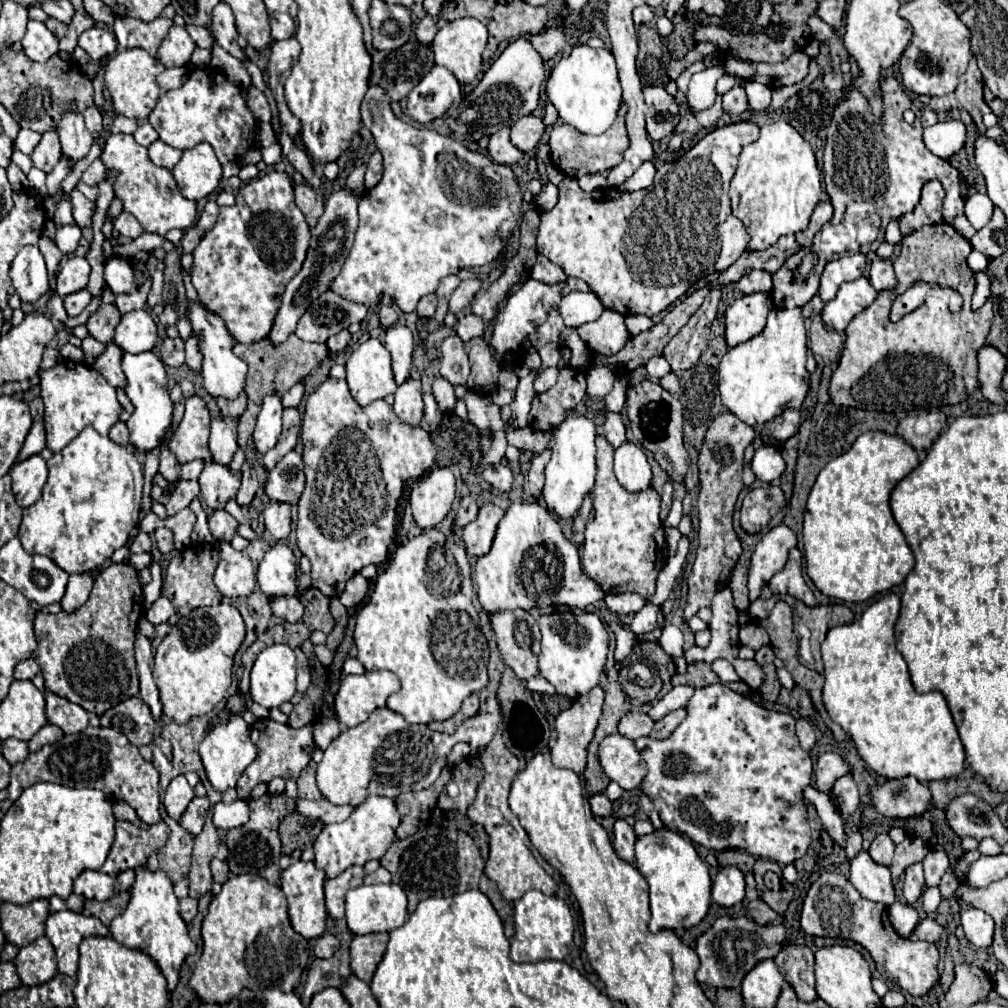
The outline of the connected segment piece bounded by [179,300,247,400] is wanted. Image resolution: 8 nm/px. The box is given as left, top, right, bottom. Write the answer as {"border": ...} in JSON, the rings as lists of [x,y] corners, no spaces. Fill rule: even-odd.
{"border":[[[179,300],[183,304],[183,308],[191,314],[191,322],[193,322],[193,330],[201,334],[203,342],[203,368],[201,368],[201,376],[203,376],[203,388],[207,394],[211,394],[213,398],[227,398],[227,400],[235,400],[245,386],[245,376],[247,376],[247,364],[237,358],[233,354],[233,344],[235,340],[231,338],[231,334],[227,332],[223,320],[219,316],[215,316],[213,312],[209,312],[207,308],[191,302],[191,300]]]}

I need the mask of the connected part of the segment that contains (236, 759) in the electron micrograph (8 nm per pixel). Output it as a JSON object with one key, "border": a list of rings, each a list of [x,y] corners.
{"border":[[[233,716],[227,724],[217,724],[201,742],[199,756],[203,760],[205,774],[217,792],[235,788],[235,784],[237,784],[239,776],[243,774],[243,770],[247,768],[247,764],[251,764],[251,760],[255,760],[255,746],[251,744],[249,724],[243,720],[243,716]]]}

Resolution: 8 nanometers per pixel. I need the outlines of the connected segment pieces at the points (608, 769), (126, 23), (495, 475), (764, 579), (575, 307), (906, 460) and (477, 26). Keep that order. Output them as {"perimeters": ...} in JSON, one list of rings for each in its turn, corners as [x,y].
{"perimeters":[[[[621,734],[607,736],[599,744],[599,762],[605,774],[623,790],[639,788],[647,774],[645,760],[639,756],[633,742]]],[[[115,18],[113,32],[123,48],[143,48],[151,56],[155,56],[159,44],[167,36],[173,20],[155,18],[153,22],[141,22],[135,18]]],[[[495,464],[491,468],[485,468],[481,472],[481,478],[501,492],[509,492],[513,486],[513,472],[509,466],[503,466],[503,464]]],[[[779,524],[777,528],[769,530],[761,542],[757,544],[753,558],[751,558],[751,568],[749,568],[749,600],[755,602],[761,594],[761,588],[777,574],[785,562],[787,562],[787,552],[789,548],[797,546],[795,532],[787,528],[785,524]]],[[[571,292],[561,300],[559,312],[565,326],[579,328],[591,320],[597,320],[603,312],[603,304],[595,294],[589,292]]],[[[871,430],[861,434],[845,454],[831,460],[819,472],[809,492],[807,508],[803,514],[803,544],[805,544],[807,574],[825,596],[843,602],[865,602],[885,590],[891,590],[893,586],[901,584],[907,578],[907,574],[915,564],[915,558],[891,514],[889,496],[891,490],[917,466],[919,466],[919,452],[911,444],[907,444],[903,438],[895,434]]],[[[475,18],[447,22],[433,40],[435,62],[455,74],[459,84],[471,84],[481,72],[481,54],[487,44],[487,28]]]]}

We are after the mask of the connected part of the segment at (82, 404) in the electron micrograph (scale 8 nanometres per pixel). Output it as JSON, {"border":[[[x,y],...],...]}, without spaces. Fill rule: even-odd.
{"border":[[[59,362],[53,368],[39,370],[41,400],[45,404],[45,436],[51,452],[61,452],[83,428],[93,428],[107,436],[109,428],[119,420],[123,408],[117,400],[115,388],[91,366],[83,362]]]}

